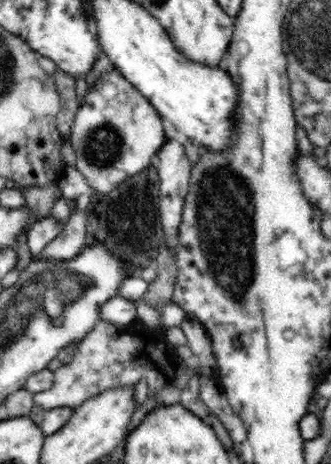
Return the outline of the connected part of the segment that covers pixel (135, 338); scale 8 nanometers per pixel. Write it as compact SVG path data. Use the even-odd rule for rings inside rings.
M154 306L160 313L161 325L157 329L152 329L148 325L144 325L137 318L128 324L112 324L111 322L98 321L95 328L92 329L80 342L76 354L70 363L64 363L58 369L54 370L54 378L52 386L48 390L33 394L33 404L43 408L45 411L66 405L75 409L90 397L100 394L106 389L117 386L125 387L126 385L136 385L141 378L146 378L148 382L148 396L155 394L157 397L157 405L154 407L163 407L164 405L173 405L174 403L182 403L182 406L190 410L192 414L198 415L202 420L211 423L215 418L210 418L212 413L205 403L199 397L200 374L194 371L194 363L184 361L177 354L176 346L167 343L165 334L168 327L163 326L162 306Z

